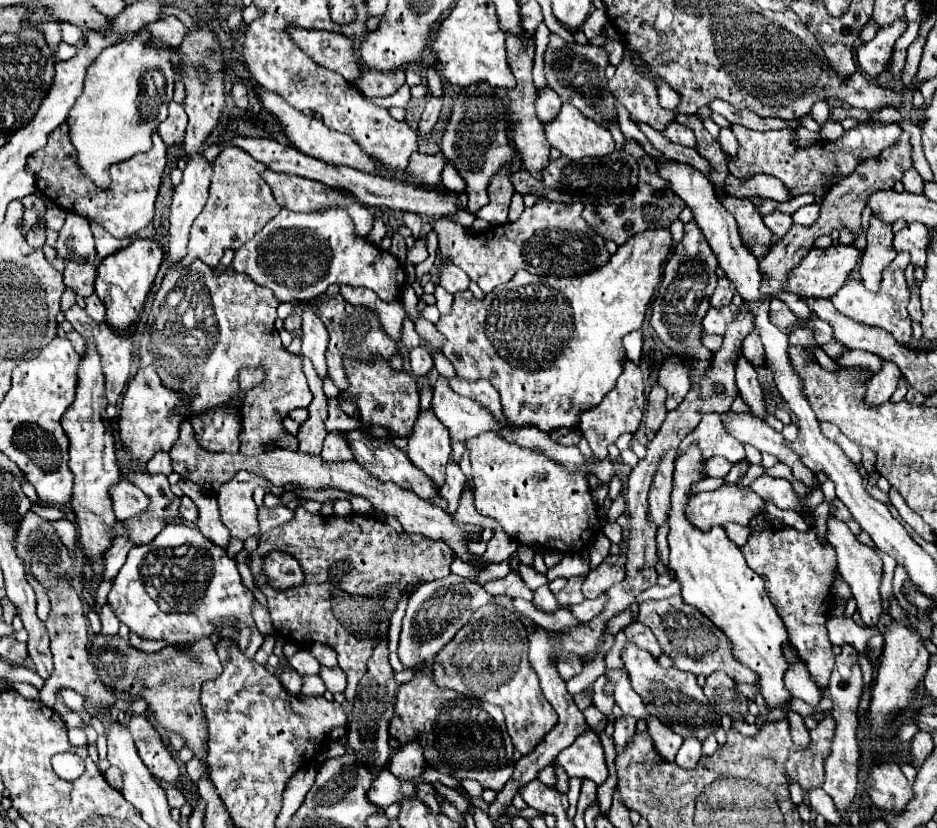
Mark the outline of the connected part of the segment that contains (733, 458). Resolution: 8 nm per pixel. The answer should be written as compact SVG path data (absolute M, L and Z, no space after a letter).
M721 413L703 415L699 425L681 441L677 449L678 456L685 453L687 445L691 443L697 443L701 447L705 459L711 459L715 455L725 457L729 463L737 463L745 459L743 445L727 431Z

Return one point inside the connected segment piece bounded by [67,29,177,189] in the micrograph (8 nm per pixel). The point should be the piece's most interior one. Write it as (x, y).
(127, 88)

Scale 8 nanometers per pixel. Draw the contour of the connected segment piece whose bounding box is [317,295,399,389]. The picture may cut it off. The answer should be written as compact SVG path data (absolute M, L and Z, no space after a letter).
M341 295L335 297L325 297L317 305L317 313L321 321L325 323L329 331L329 347L327 347L327 367L329 367L329 379L339 387L345 389L345 373L343 373L343 357L353 357L353 359L365 359L369 361L371 355L385 355L385 359L391 359L399 351L399 343L391 341L385 331L379 325L379 319L373 311L365 307L353 307L349 305Z

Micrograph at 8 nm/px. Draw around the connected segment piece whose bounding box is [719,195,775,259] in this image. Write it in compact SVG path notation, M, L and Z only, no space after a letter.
M721 195L719 201L729 213L733 213L737 227L745 237L745 245L751 249L755 257L761 259L769 251L769 245L773 245L775 237L761 221L757 207L749 199L739 199L733 195Z

